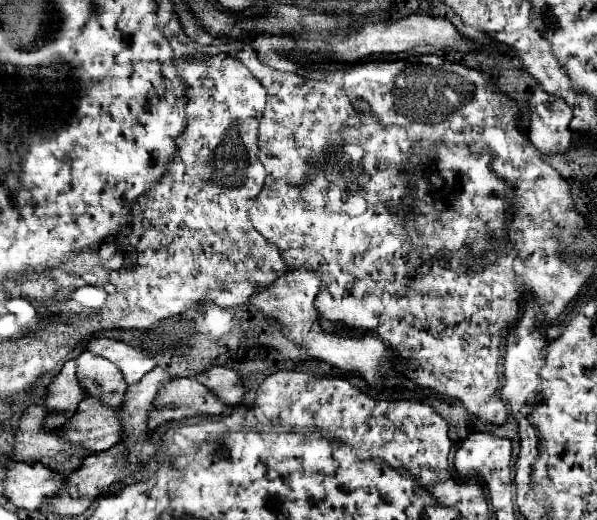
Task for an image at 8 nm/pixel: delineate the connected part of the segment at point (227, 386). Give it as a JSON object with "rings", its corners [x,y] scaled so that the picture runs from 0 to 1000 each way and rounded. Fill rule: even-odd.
{"rings":[[[357,704],[330,723],[337,738],[343,738],[350,750],[360,750],[374,773],[394,781],[407,773],[407,723],[380,704]]]}

